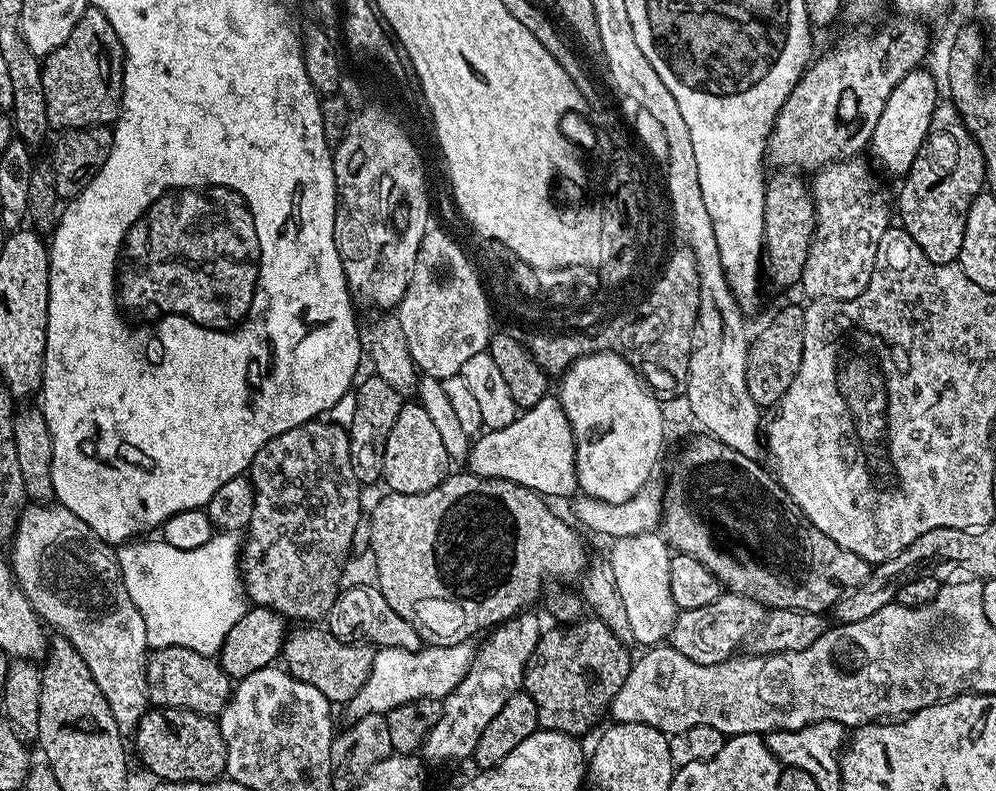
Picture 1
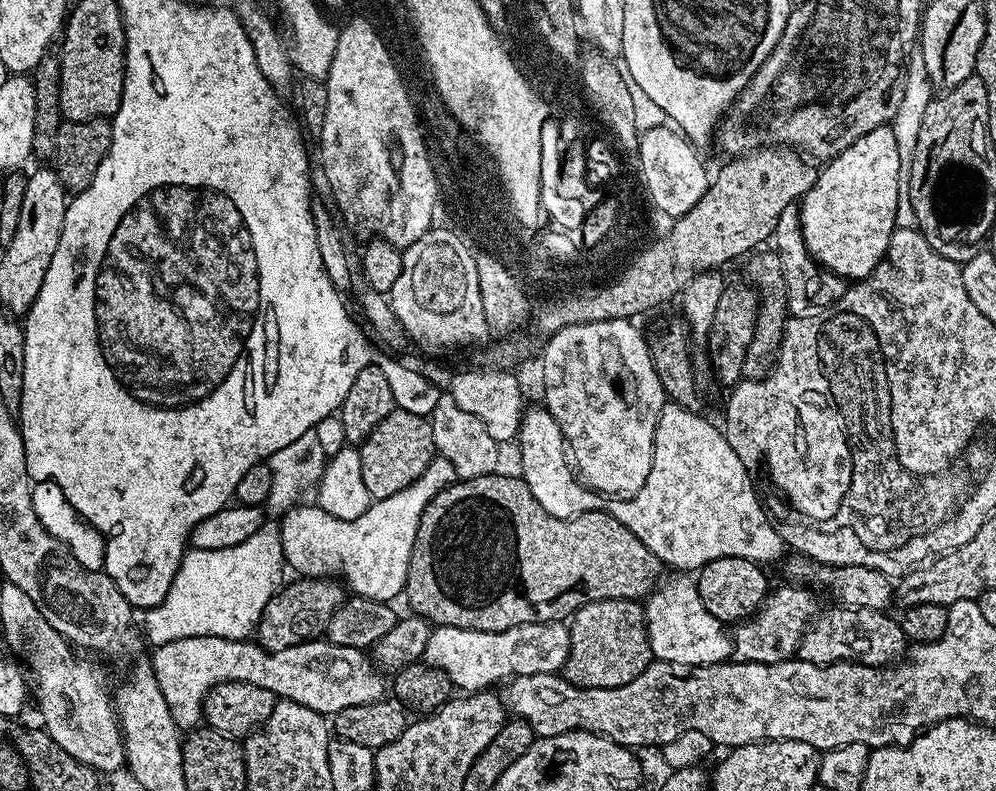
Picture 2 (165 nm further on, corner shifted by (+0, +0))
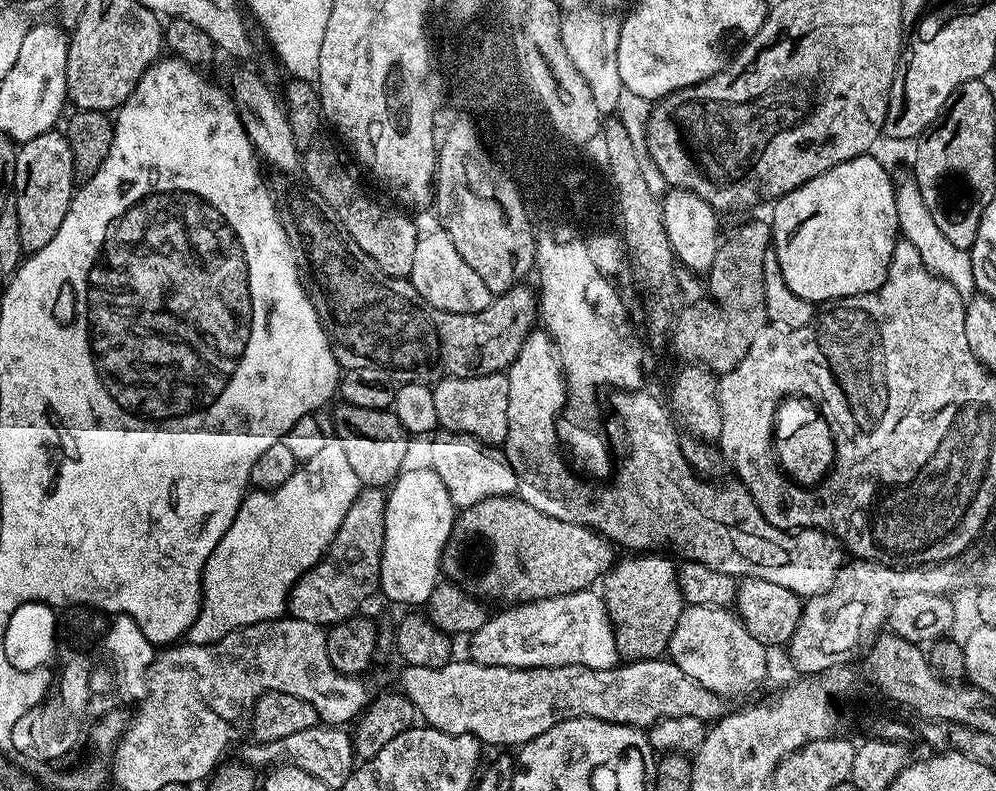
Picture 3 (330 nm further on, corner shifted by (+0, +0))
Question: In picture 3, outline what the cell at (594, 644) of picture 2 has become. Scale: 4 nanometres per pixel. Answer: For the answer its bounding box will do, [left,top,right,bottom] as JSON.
[598,554,686,661]

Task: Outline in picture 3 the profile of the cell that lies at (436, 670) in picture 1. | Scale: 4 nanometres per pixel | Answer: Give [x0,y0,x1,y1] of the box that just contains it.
[471,590,621,670]

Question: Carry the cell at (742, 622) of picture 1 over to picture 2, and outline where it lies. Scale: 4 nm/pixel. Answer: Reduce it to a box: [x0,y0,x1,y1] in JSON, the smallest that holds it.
[731,582,817,664]

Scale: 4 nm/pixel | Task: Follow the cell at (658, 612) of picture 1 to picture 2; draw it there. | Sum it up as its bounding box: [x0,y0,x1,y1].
[644,574,732,664]

